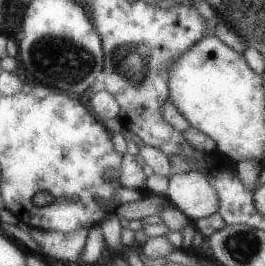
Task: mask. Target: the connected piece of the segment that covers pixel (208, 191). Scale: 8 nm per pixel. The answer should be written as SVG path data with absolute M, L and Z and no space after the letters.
M199 169L190 170L179 174L174 174L168 177L168 186L163 195L174 208L179 209L184 213L191 223L201 217L207 217L215 213L218 208L218 197L214 187L208 182L208 177L204 171Z

